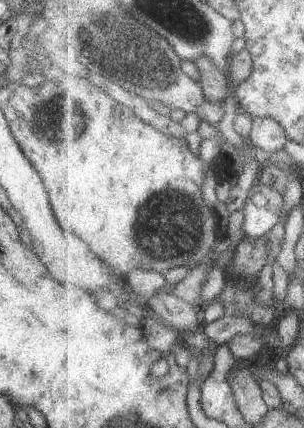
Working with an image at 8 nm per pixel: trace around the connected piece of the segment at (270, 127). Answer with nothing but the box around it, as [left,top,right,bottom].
[250,118,288,152]

